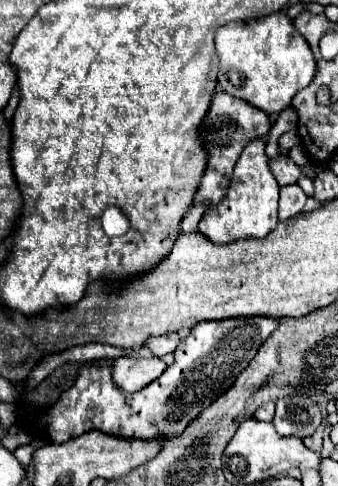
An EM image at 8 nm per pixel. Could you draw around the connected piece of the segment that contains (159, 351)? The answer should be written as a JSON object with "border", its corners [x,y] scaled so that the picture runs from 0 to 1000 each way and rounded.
{"border":[[[485,689],[485,693],[438,693],[438,702],[426,702],[426,714],[444,718],[462,735],[485,735],[491,726],[515,726],[527,710],[527,689]]]}

